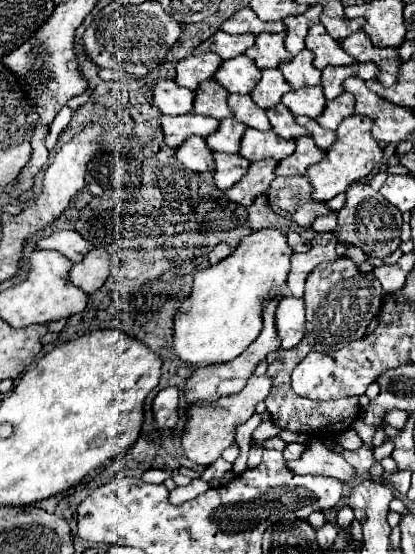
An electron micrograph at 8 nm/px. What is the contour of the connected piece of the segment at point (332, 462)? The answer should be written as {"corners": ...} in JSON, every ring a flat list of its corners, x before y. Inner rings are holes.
{"corners":[[309,438,305,442,305,450,299,460,287,464,287,468,295,474,321,474,333,476,341,482,355,478,355,470,345,462,343,456,331,452,321,440]]}

